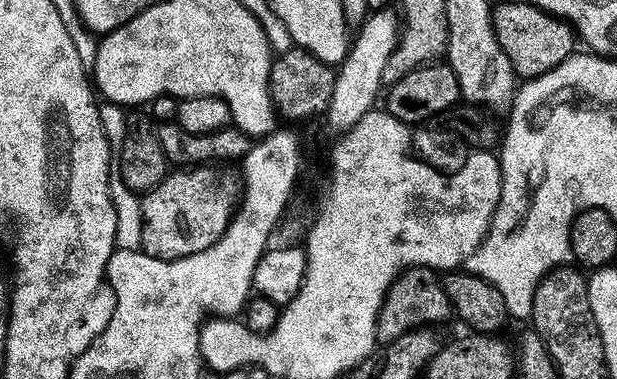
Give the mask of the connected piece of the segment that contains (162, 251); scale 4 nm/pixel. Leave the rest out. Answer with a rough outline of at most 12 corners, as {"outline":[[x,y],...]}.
{"outline":[[176,168],[141,201],[139,249],[210,248],[237,195],[212,168]]}

